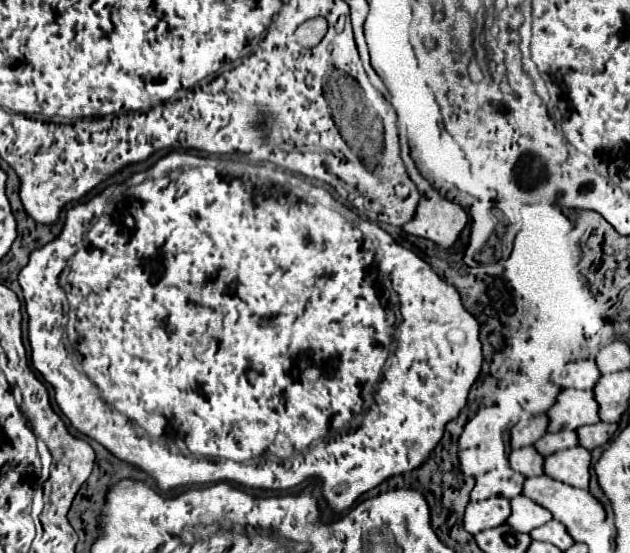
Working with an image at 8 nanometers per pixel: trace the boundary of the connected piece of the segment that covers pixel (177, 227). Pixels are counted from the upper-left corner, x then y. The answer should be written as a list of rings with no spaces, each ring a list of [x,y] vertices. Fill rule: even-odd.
[[[172,150],[148,170],[134,174],[120,185],[110,185],[90,201],[78,203],[68,209],[60,235],[44,247],[32,251],[28,265],[18,275],[18,283],[24,295],[24,307],[28,313],[32,369],[38,371],[42,379],[54,389],[54,399],[60,411],[70,419],[76,431],[104,445],[120,461],[148,473],[162,491],[204,483],[238,483],[250,489],[284,491],[304,481],[316,481],[322,485],[322,495],[328,507],[334,513],[342,513],[350,509],[362,493],[378,487],[388,477],[402,475],[420,467],[428,459],[432,449],[442,439],[446,423],[456,419],[460,409],[466,405],[470,387],[480,375],[482,345],[478,339],[478,323],[460,303],[456,289],[444,283],[414,251],[398,245],[384,229],[374,223],[370,223],[370,237],[366,237],[360,231],[360,221],[354,221],[340,213],[338,209],[346,207],[338,203],[326,189],[316,187],[292,173],[280,171],[282,168],[277,167],[270,161],[248,162],[244,156],[225,156],[222,160]],[[98,205],[102,207],[100,213],[96,213]],[[64,269],[68,269],[66,277],[62,277]],[[398,309],[402,315],[400,331],[396,331]],[[72,311],[76,311],[78,315],[82,313],[78,317],[80,341],[76,345],[82,353],[80,363],[74,363],[74,357],[68,355],[62,343],[62,337],[66,335],[68,313]],[[392,339],[396,341],[396,353],[390,353],[389,363],[388,345],[392,343]],[[88,383],[94,383],[100,395],[92,395]],[[370,385],[374,385],[376,391],[372,395],[372,403],[368,405],[374,407],[366,407],[366,413],[362,413],[364,387]]]

